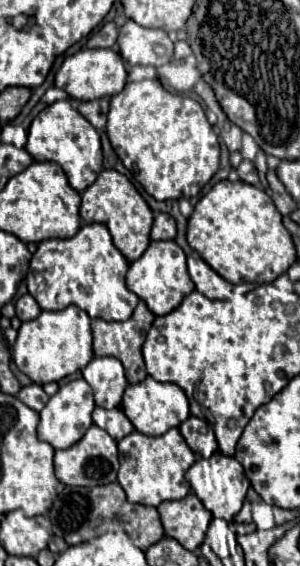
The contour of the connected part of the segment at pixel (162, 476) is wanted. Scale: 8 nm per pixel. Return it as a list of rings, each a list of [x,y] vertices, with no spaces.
[[[170,428],[162,436],[146,436],[134,430],[126,438],[118,440],[118,452],[120,452],[118,482],[124,488],[128,502],[158,506],[166,500],[180,500],[190,492],[186,490],[186,486],[190,484],[184,478],[184,474],[194,464],[196,456],[182,438],[182,434],[178,432],[178,428]]]

